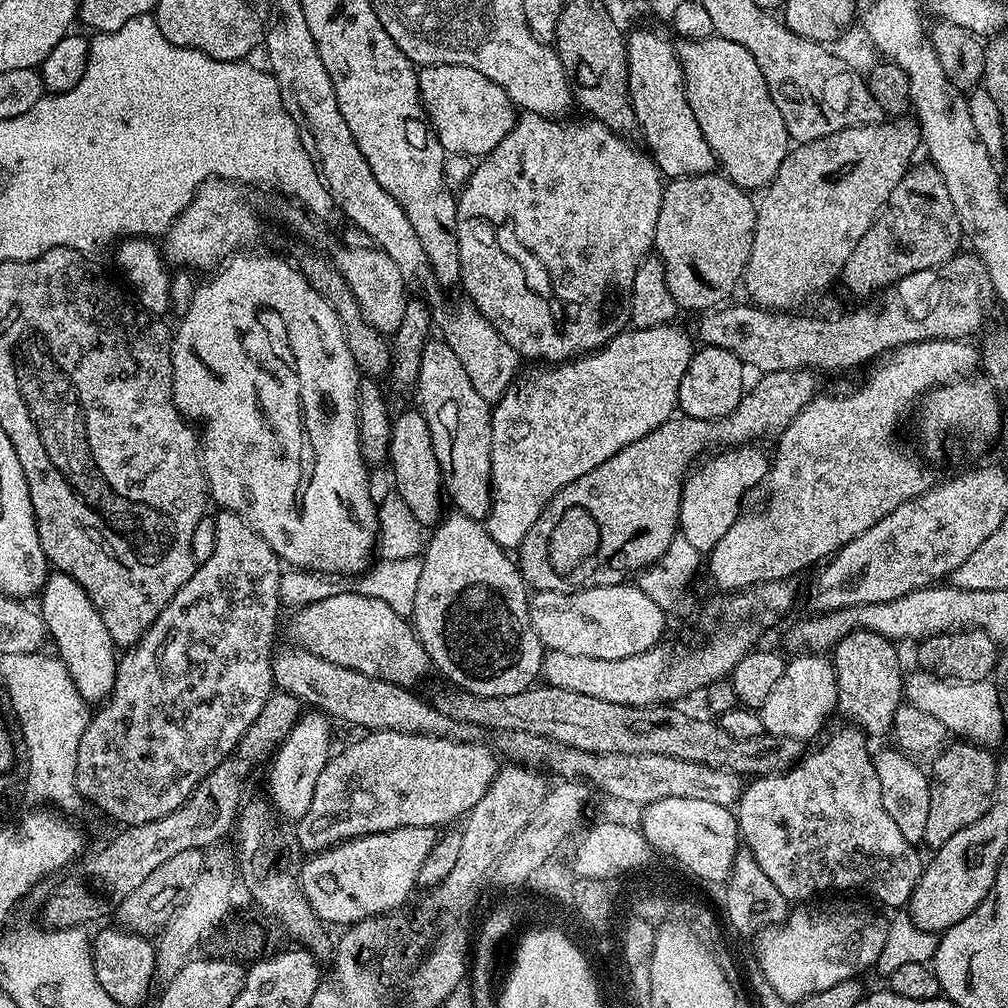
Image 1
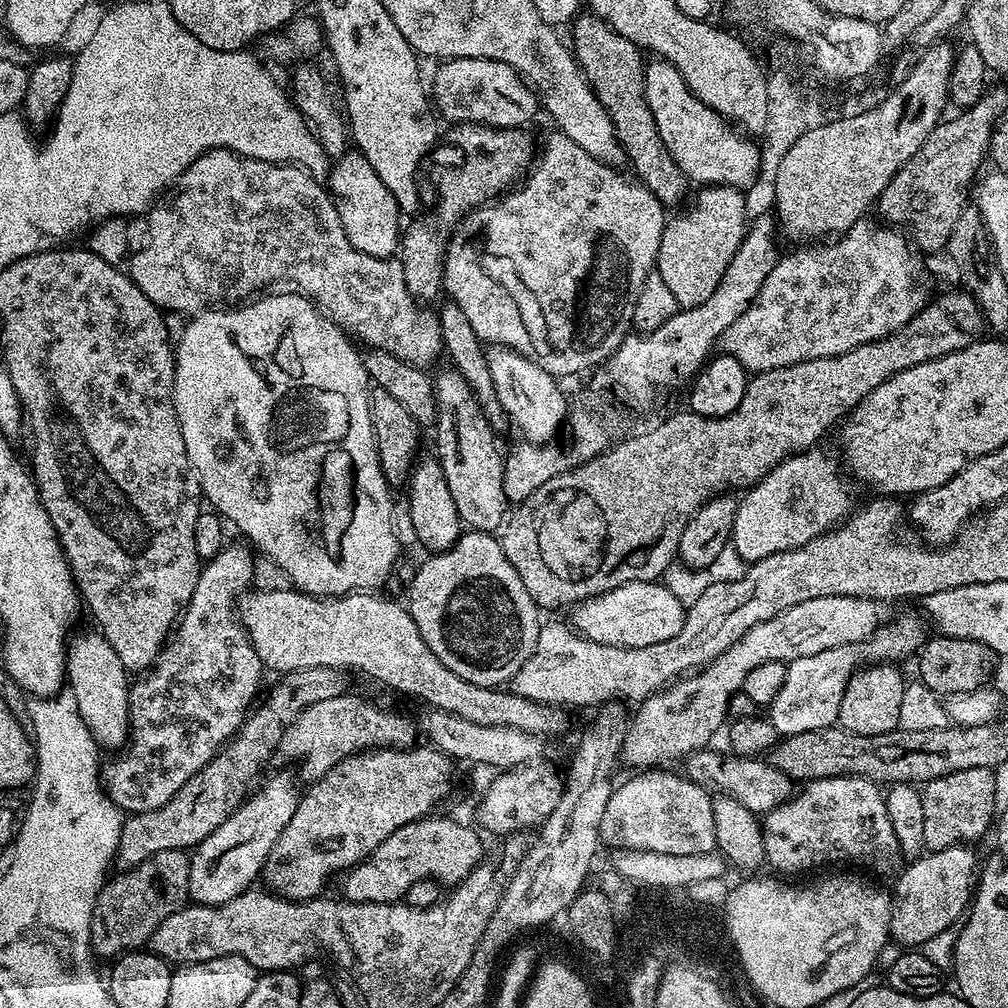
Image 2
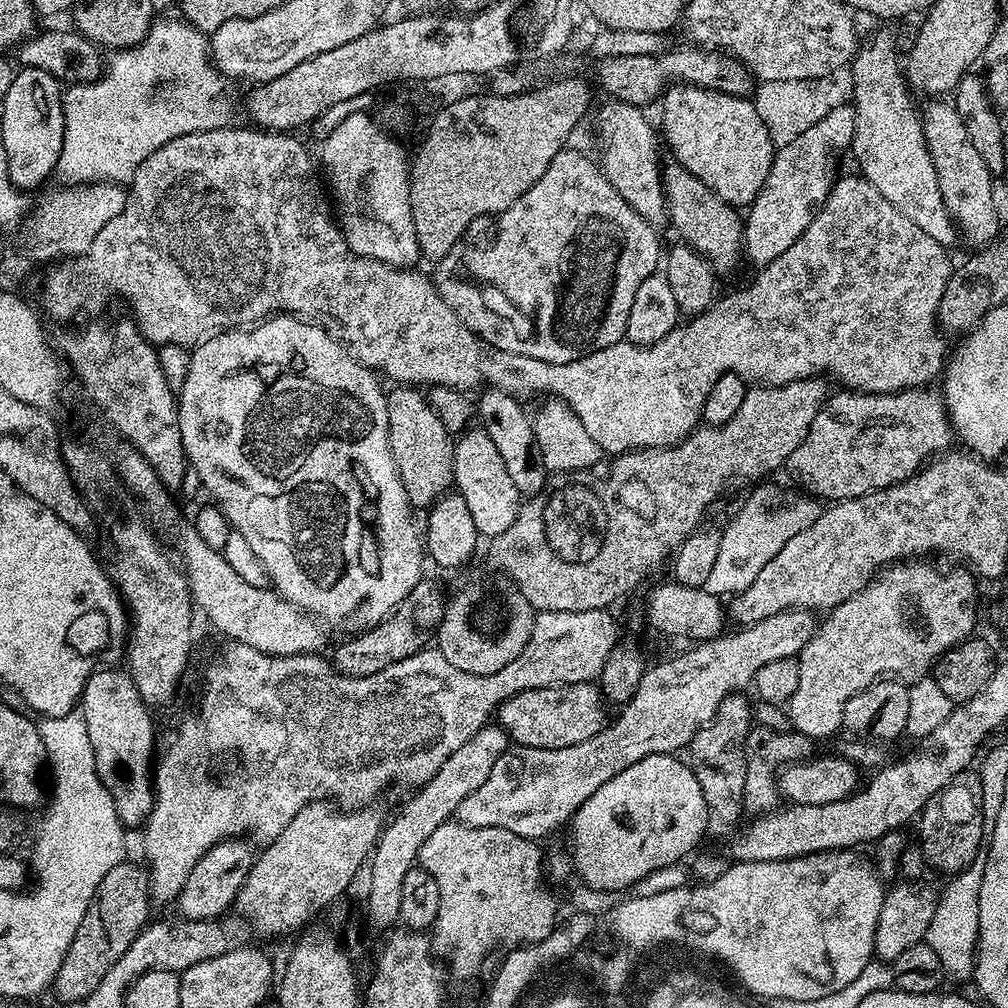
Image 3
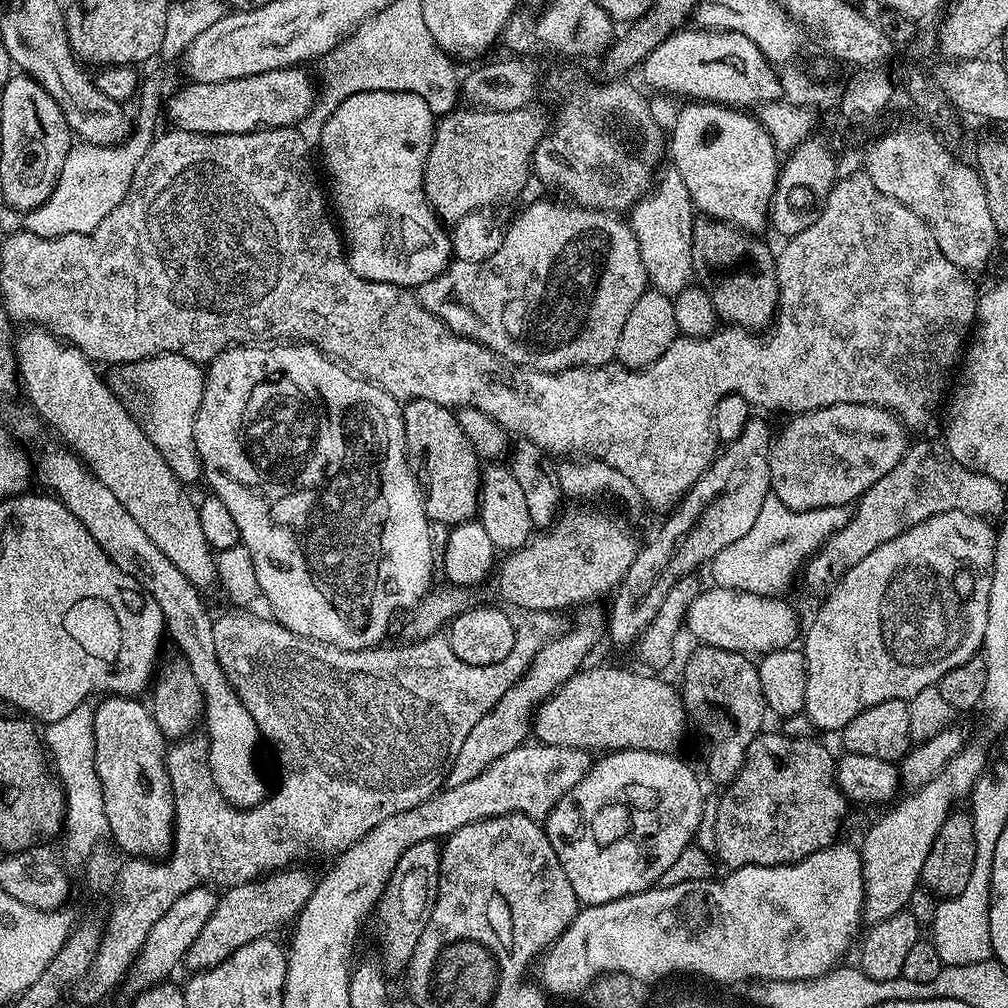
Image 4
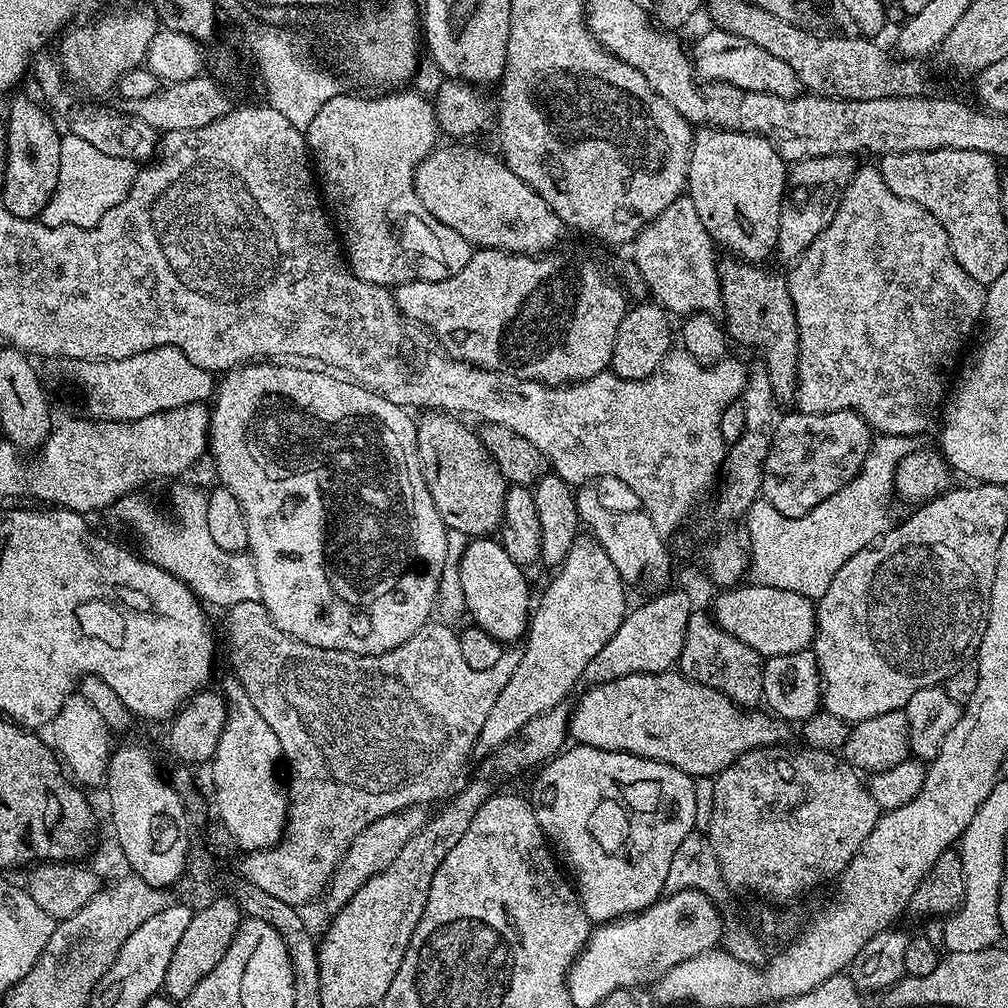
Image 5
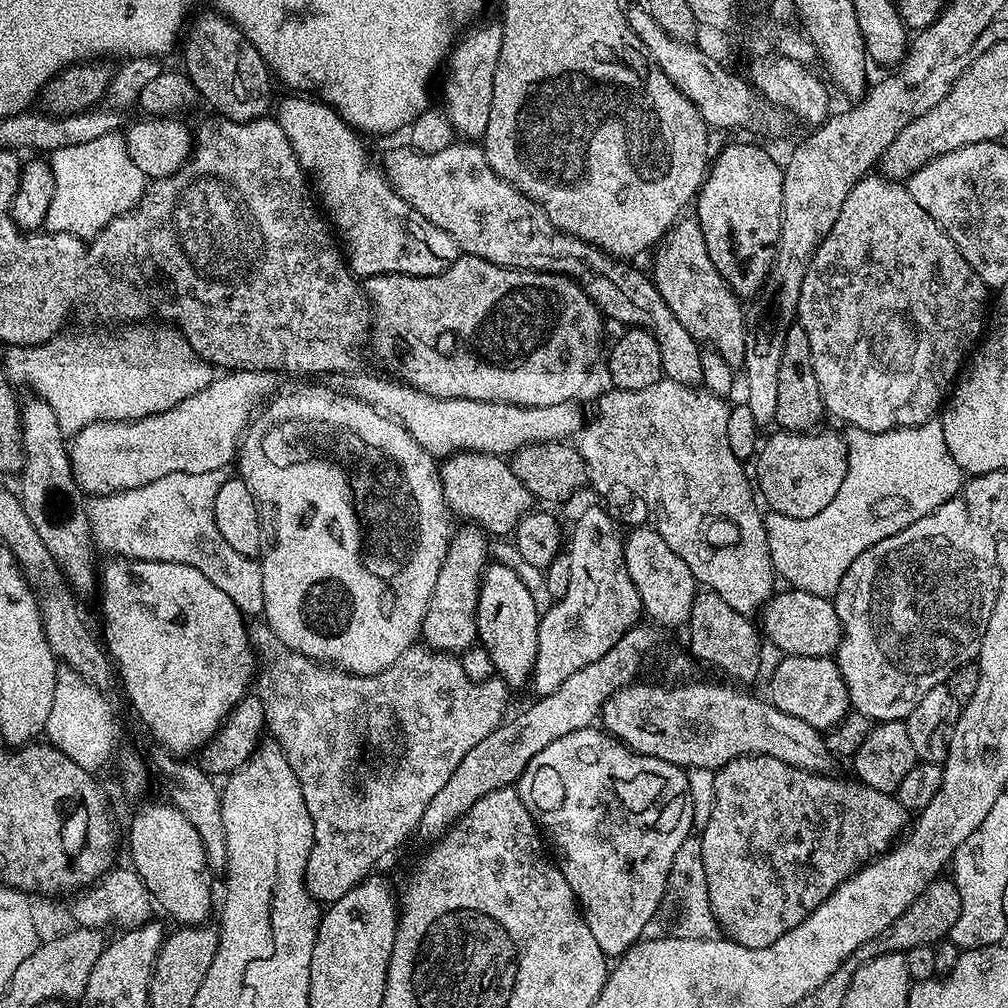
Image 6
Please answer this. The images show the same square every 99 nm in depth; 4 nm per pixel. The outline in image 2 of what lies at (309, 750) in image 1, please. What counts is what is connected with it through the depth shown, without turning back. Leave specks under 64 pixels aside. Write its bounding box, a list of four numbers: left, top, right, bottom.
[188,772,302,904]

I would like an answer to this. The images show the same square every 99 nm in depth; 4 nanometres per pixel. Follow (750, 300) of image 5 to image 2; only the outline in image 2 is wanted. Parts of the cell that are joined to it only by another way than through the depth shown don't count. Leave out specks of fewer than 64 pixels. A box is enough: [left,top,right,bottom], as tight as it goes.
[570,14,690,206]

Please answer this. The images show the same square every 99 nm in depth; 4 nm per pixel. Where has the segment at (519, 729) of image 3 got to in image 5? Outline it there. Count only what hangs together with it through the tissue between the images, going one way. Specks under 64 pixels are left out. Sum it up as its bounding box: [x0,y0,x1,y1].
[570,670,789,778]

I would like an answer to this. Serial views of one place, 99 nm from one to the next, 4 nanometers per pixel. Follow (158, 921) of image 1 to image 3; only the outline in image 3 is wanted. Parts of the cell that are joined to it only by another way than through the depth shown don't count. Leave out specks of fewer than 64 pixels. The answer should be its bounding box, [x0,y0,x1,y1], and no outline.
[52,862,152,1004]

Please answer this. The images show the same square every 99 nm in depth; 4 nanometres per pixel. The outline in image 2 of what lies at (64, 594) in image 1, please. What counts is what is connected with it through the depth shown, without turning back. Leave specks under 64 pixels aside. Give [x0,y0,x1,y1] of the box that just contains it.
[66,630,130,750]

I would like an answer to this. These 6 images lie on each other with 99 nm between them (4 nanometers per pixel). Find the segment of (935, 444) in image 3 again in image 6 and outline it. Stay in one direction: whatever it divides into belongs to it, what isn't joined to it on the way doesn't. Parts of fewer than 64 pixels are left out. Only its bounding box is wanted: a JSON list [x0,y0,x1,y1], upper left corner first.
[754,430,848,518]

